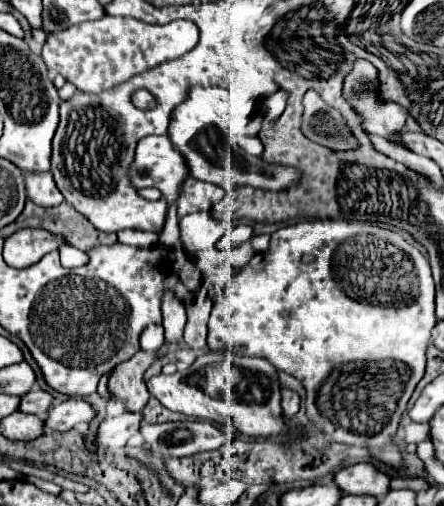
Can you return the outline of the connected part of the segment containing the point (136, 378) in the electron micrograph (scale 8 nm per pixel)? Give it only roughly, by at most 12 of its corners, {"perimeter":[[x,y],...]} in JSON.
{"perimeter":[[182,342],[136,352],[110,374],[112,398],[140,412],[150,398],[144,372]]}

